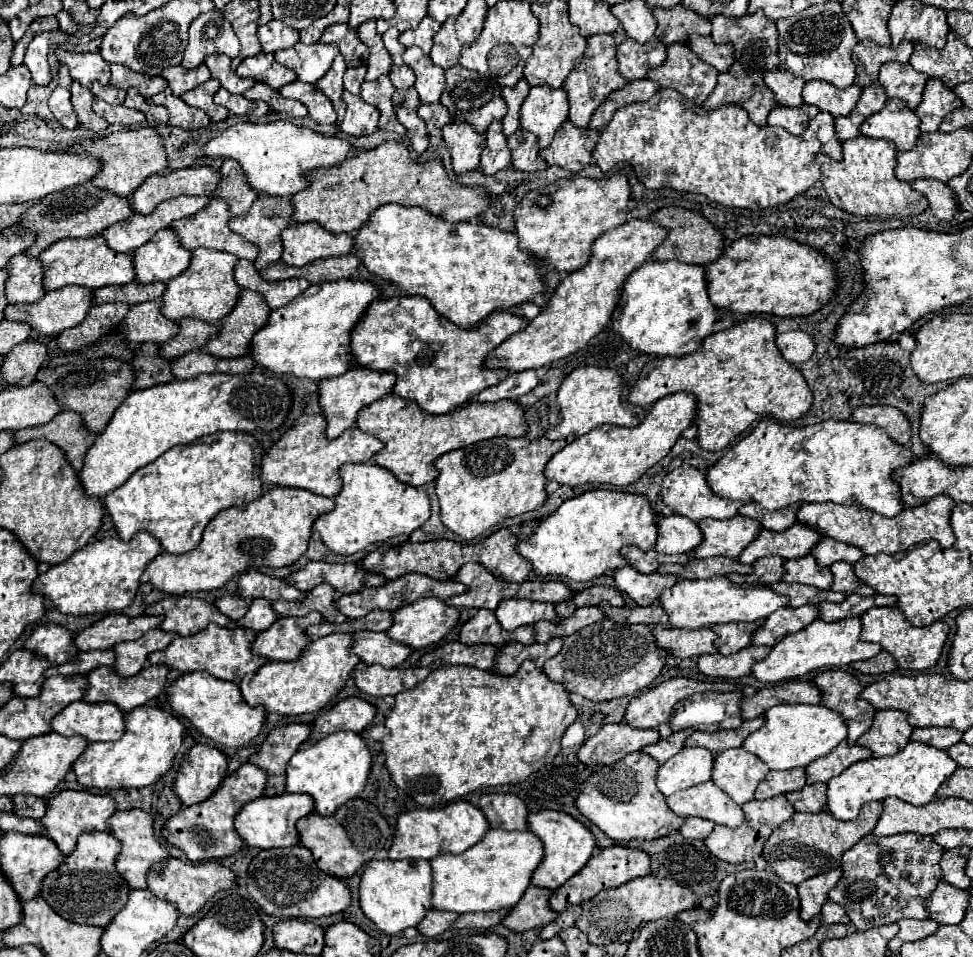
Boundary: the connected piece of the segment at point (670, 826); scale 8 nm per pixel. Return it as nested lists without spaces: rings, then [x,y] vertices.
[[[642,752],[628,754],[610,766],[602,766],[582,784],[582,790],[576,798],[576,808],[616,842],[662,838],[672,830],[678,830],[686,818],[670,812],[666,806],[662,792],[656,788],[656,770],[658,762]]]

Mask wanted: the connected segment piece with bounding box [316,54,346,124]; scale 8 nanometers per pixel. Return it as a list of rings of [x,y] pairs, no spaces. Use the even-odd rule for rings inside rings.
[[[338,54],[338,56],[334,58],[330,70],[316,82],[316,86],[318,86],[318,88],[332,100],[332,104],[334,104],[334,110],[336,110],[336,114],[338,114],[336,124],[342,122],[344,112],[346,112],[346,104],[344,104],[344,100],[342,100],[342,92],[344,92],[342,74],[344,74],[344,70],[346,70],[344,58],[342,58],[342,54]]]

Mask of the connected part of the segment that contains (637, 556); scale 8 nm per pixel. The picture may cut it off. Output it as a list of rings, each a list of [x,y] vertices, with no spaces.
[[[628,548],[626,556],[624,556],[630,566],[634,566],[638,572],[642,574],[650,574],[650,572],[656,572],[656,568],[664,562],[670,562],[670,564],[686,564],[690,558],[688,554],[678,554],[678,556],[662,556],[660,552],[656,550],[648,550],[648,552],[642,552],[638,548]]]

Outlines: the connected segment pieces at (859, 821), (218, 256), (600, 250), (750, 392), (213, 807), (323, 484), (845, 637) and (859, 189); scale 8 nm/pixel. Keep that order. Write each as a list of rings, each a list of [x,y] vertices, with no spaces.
[[[870,802],[870,804],[862,806],[858,818],[850,820],[850,822],[834,820],[834,816],[830,816],[830,812],[818,812],[818,814],[796,812],[790,820],[780,824],[770,834],[770,838],[764,844],[762,856],[766,858],[768,866],[782,880],[798,886],[800,882],[804,882],[816,874],[824,874],[824,872],[838,868],[842,854],[848,848],[852,848],[860,838],[864,838],[866,834],[872,832],[880,814],[882,814],[882,802]]]
[[[196,248],[192,252],[192,262],[188,270],[166,284],[166,292],[162,296],[162,314],[170,320],[192,316],[210,324],[220,324],[222,318],[226,318],[230,310],[234,310],[240,298],[240,286],[234,282],[236,262],[238,258],[234,258],[230,252]]]
[[[632,218],[630,222],[604,232],[592,246],[592,258],[582,268],[566,276],[554,292],[550,304],[522,330],[502,342],[488,358],[486,366],[506,368],[510,372],[538,370],[568,354],[584,348],[596,334],[600,334],[612,318],[620,302],[620,292],[626,278],[654,256],[654,250],[664,242],[668,230],[654,220]]]
[[[762,316],[748,318],[736,324],[730,330],[722,330],[710,334],[700,350],[688,356],[664,356],[648,362],[640,372],[638,382],[630,388],[630,402],[642,408],[652,406],[656,400],[674,394],[674,392],[692,392],[698,398],[698,442],[704,450],[720,452],[724,450],[736,436],[740,436],[754,420],[760,418],[776,418],[776,420],[796,420],[806,414],[812,406],[812,392],[798,368],[784,360],[776,346],[776,328]]]
[[[246,762],[236,772],[228,774],[222,780],[216,794],[212,794],[208,800],[188,808],[184,806],[172,818],[168,818],[168,822],[162,828],[162,838],[170,846],[176,846],[178,850],[182,850],[192,862],[206,862],[212,858],[232,856],[244,844],[234,828],[234,816],[240,812],[244,802],[262,796],[264,788],[266,788],[266,774],[258,766]]]
[[[322,414],[302,416],[296,426],[284,434],[262,458],[262,482],[276,486],[294,486],[306,488],[314,494],[334,498],[340,488],[340,466],[348,462],[368,462],[372,456],[384,448],[376,436],[362,432],[360,428],[350,428],[342,436],[328,440],[326,438],[326,418]]]
[[[844,618],[838,622],[814,620],[804,630],[782,638],[764,660],[760,660],[752,666],[752,676],[766,684],[778,684],[784,680],[798,678],[810,670],[838,668],[838,666],[852,664],[856,660],[868,660],[868,658],[876,656],[882,648],[872,642],[862,642],[860,628],[862,628],[862,624],[858,618]]]
[[[866,136],[844,142],[844,158],[840,162],[826,154],[818,154],[822,168],[822,184],[834,206],[858,216],[914,216],[928,208],[926,196],[916,192],[908,182],[894,176],[896,146],[890,140],[874,140]]]

